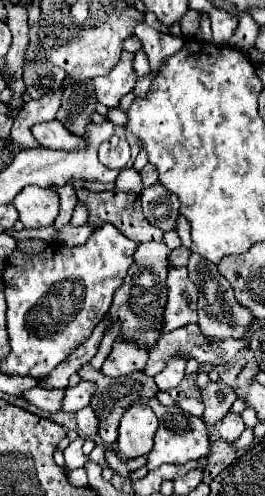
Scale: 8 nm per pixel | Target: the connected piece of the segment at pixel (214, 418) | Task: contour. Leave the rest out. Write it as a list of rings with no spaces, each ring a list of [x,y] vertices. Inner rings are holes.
[[[209,383],[205,389],[201,389],[201,397],[205,403],[205,413],[201,419],[209,429],[213,429],[223,419],[223,415],[229,413],[229,407],[237,399],[235,391],[221,383]]]

